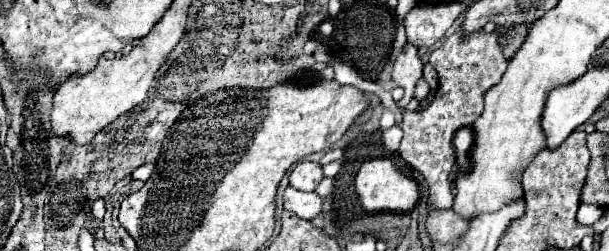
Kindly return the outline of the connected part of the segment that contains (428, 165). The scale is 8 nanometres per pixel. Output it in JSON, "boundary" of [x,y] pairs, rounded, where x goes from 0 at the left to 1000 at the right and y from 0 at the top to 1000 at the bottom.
{"boundary":[[[752,120],[706,207],[706,255],[716,271],[722,319],[709,414],[693,446],[663,438],[663,486],[657,502],[663,518],[663,550],[654,606],[703,725],[703,805],[713,837],[736,837],[745,813],[745,773],[736,717],[736,693],[749,669],[742,558],[759,502],[768,502],[788,470],[795,446],[795,375],[818,335],[831,287],[834,239],[821,191],[818,127],[782,127],[775,143],[759,143],[759,120]]]}

